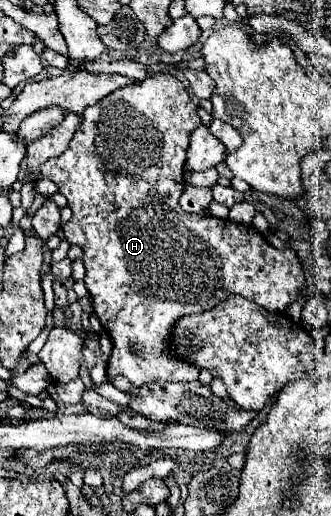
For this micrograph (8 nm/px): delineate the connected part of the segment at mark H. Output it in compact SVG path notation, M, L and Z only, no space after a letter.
M157 73L147 77L141 83L117 89L113 95L109 95L109 99L103 99L101 103L97 103L97 107L89 107L89 111L85 111L83 115L83 123L77 129L77 135L71 139L69 149L55 157L49 159L41 165L41 175L51 179L57 187L59 193L63 193L69 201L69 207L73 211L73 217L69 223L63 223L63 233L65 239L69 241L69 245L79 245L83 249L83 265L87 267L87 275L85 275L85 287L91 295L91 303L93 303L93 313L97 315L97 319L101 321L105 333L111 337L113 341L113 353L109 357L109 365L107 365L107 377L117 377L123 375L127 377L135 387L141 387L149 381L157 381L157 379L165 379L165 381L193 381L199 377L199 371L195 365L177 359L177 355L173 353L171 345L171 333L175 323L179 321L181 315L193 315L193 313L203 313L213 309L215 305L219 305L221 301L225 301L229 295L243 295L245 299L255 301L257 305L265 307L267 311L285 311L289 307L291 301L295 301L301 293L301 289L305 289L305 275L301 269L301 261L297 259L297 255L291 249L275 249L267 243L267 239L263 239L263 235L253 227L241 227L237 223L229 223L229 219L217 219L211 215L201 217L197 213L187 213L181 209L179 205L179 197L183 193L185 187L185 153L189 147L189 135L193 129L197 129L197 125L201 125L201 119L197 115L197 105L193 103L193 99L189 97L189 93L185 91L183 83L177 81L173 75L169 73Z

